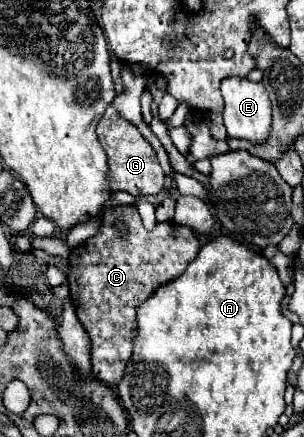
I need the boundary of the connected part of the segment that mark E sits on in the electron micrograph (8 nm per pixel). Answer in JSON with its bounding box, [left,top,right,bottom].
[221,77,271,143]

